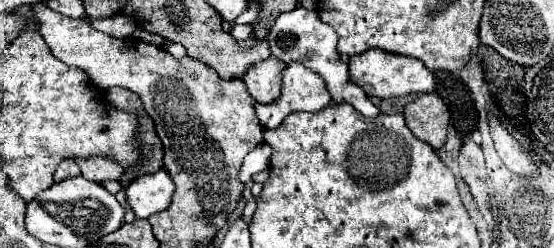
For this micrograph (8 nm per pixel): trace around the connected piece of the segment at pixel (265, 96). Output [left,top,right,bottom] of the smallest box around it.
[243,56,283,104]

